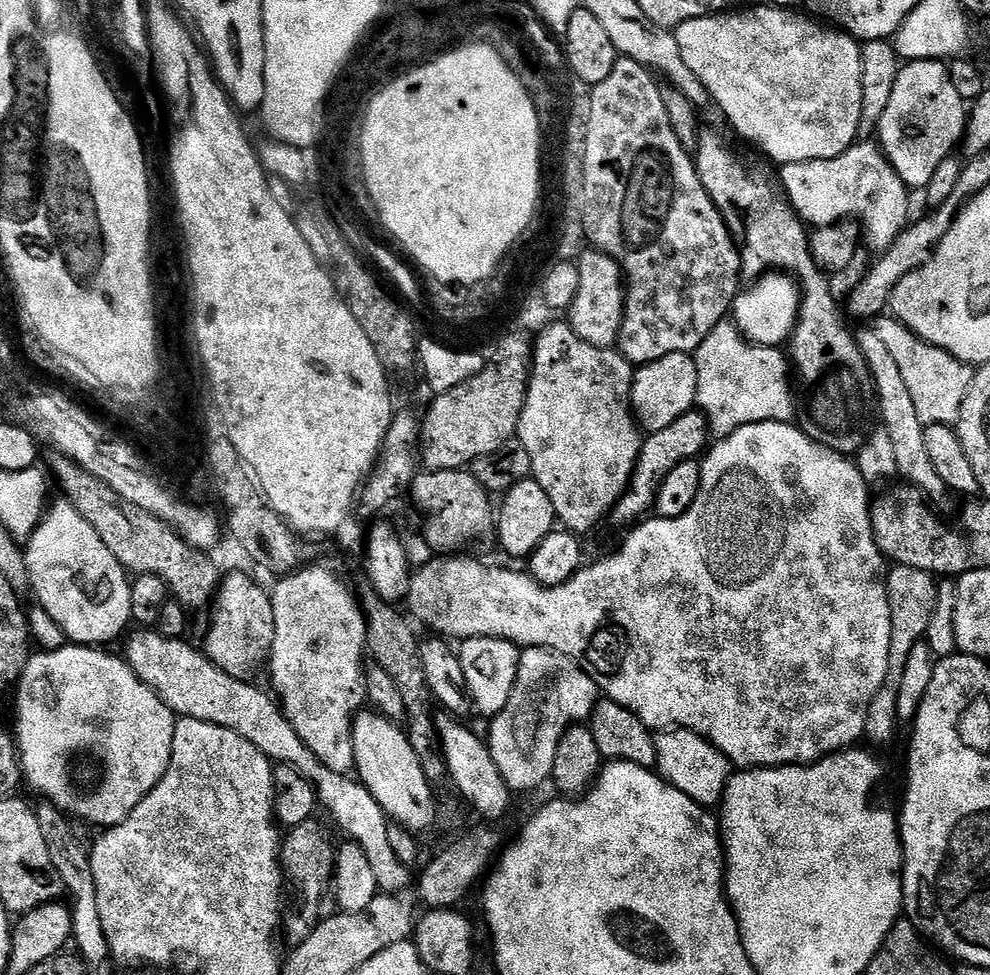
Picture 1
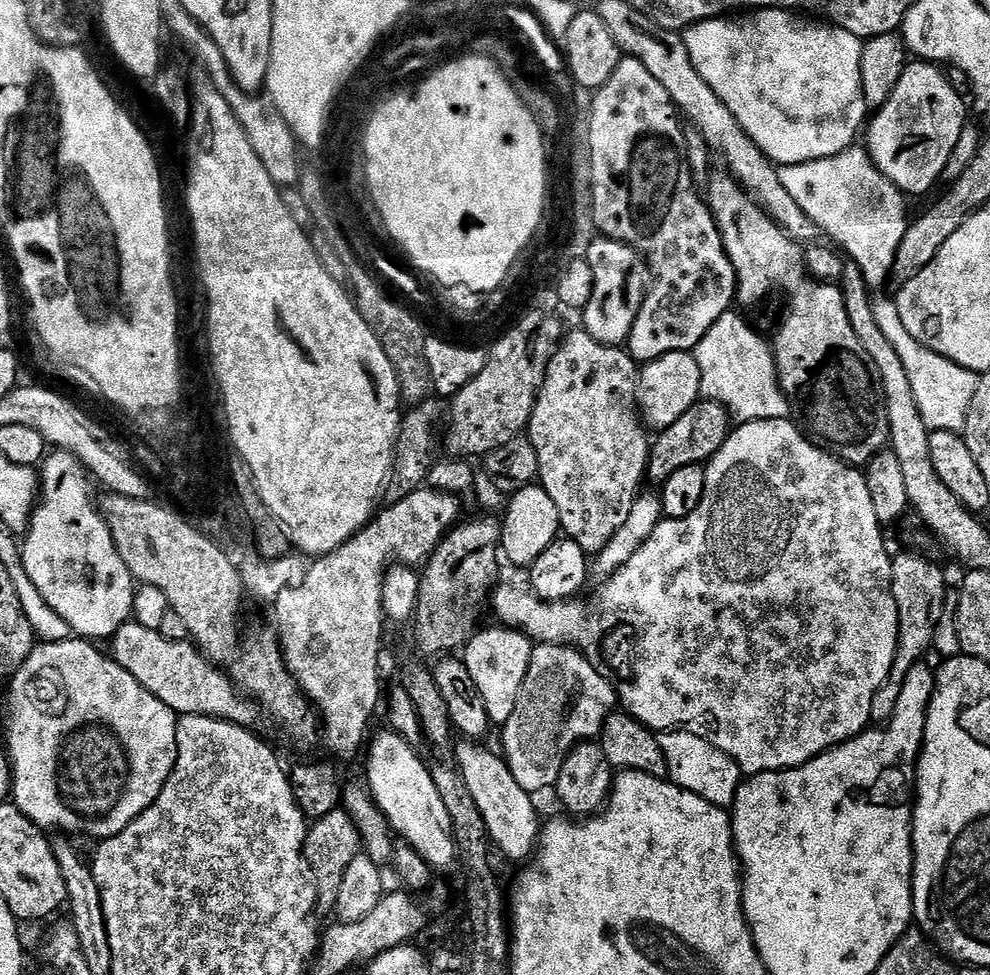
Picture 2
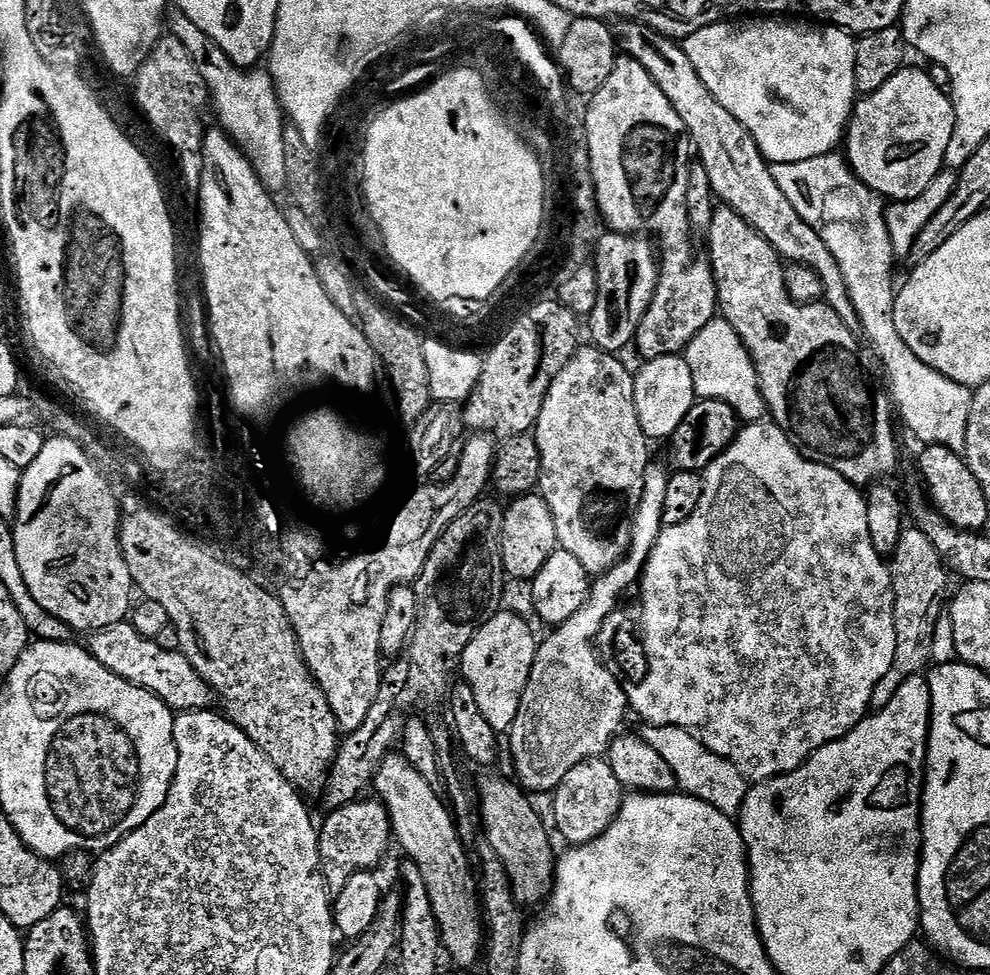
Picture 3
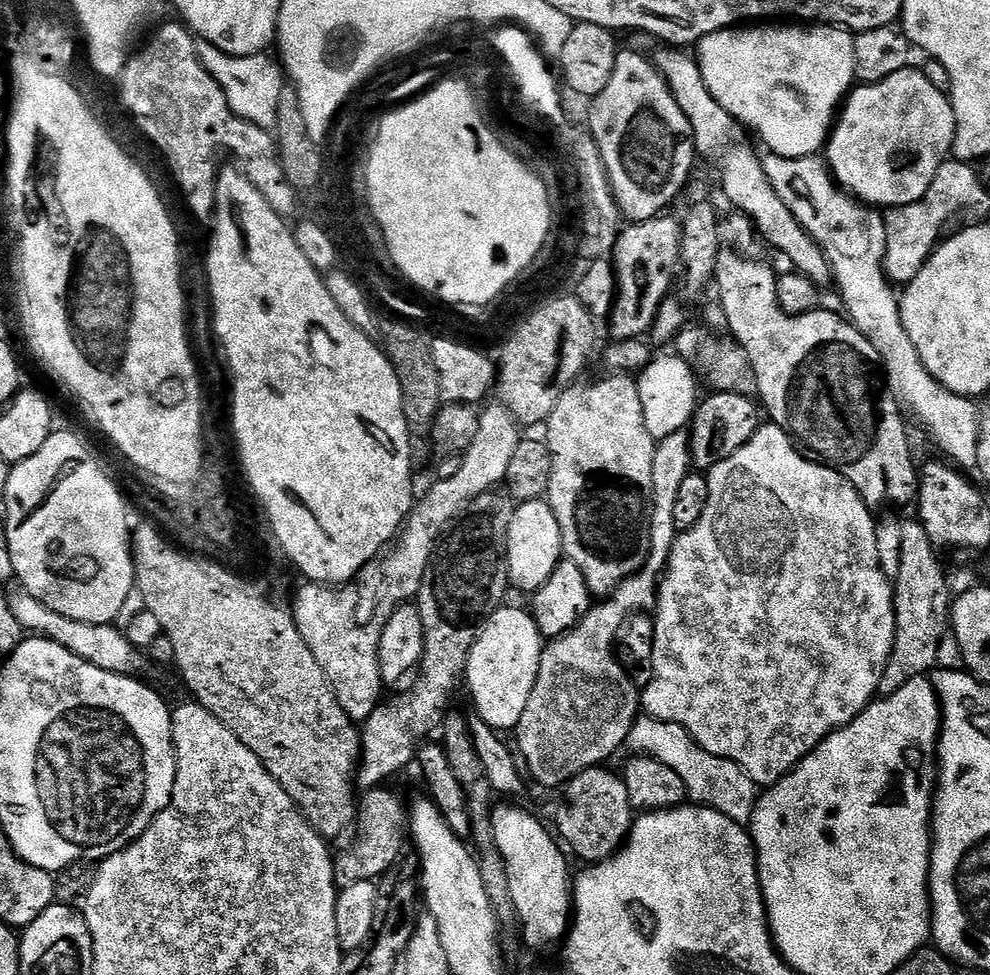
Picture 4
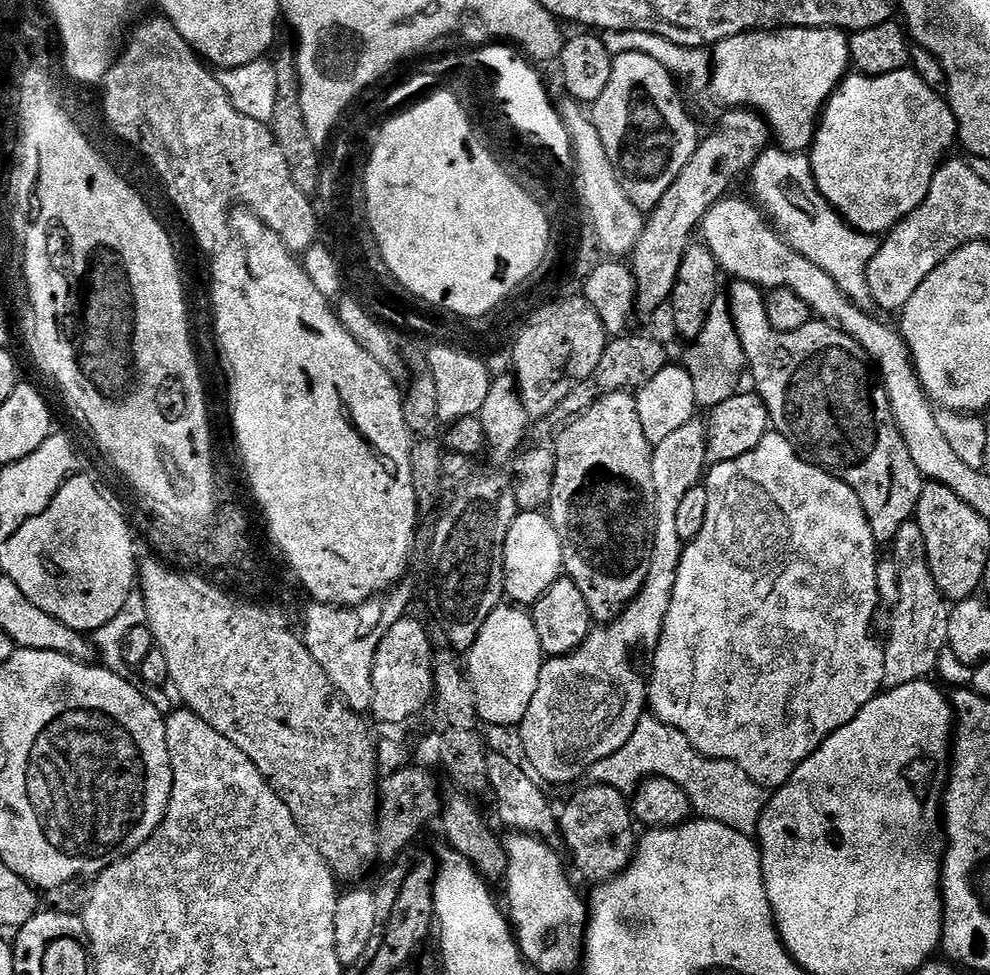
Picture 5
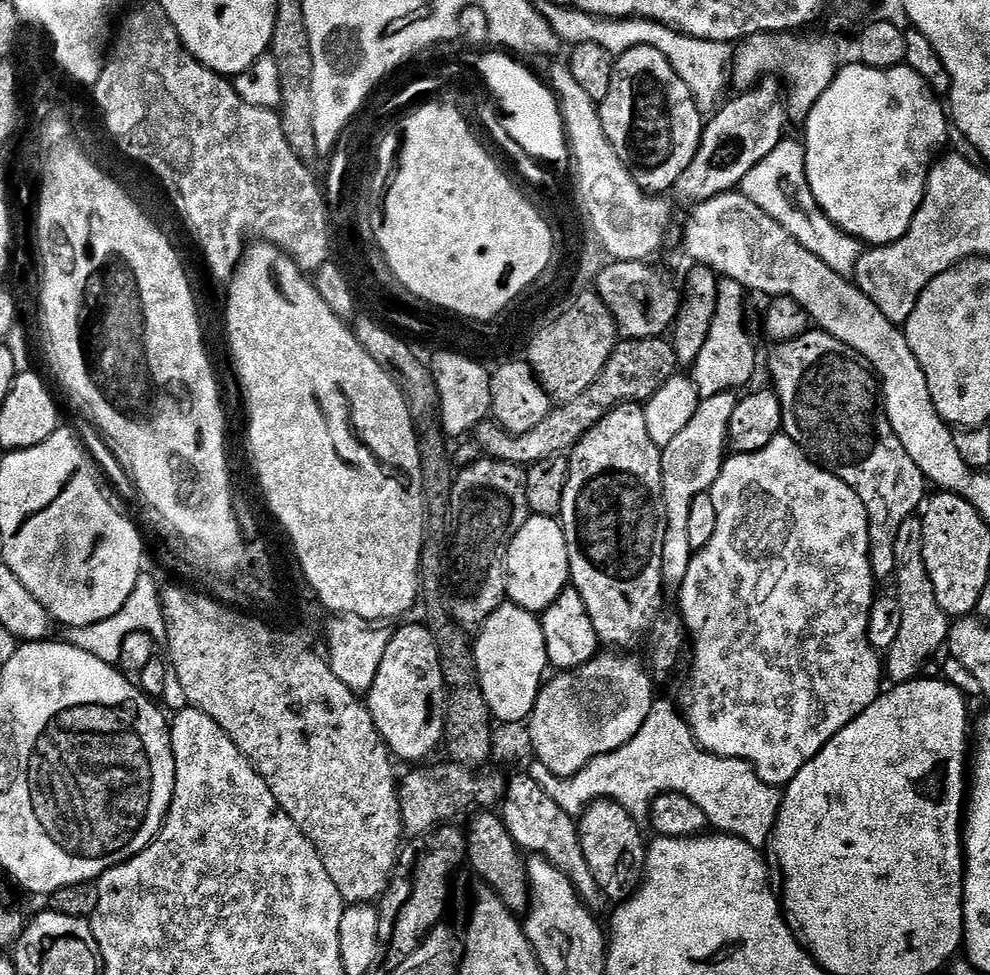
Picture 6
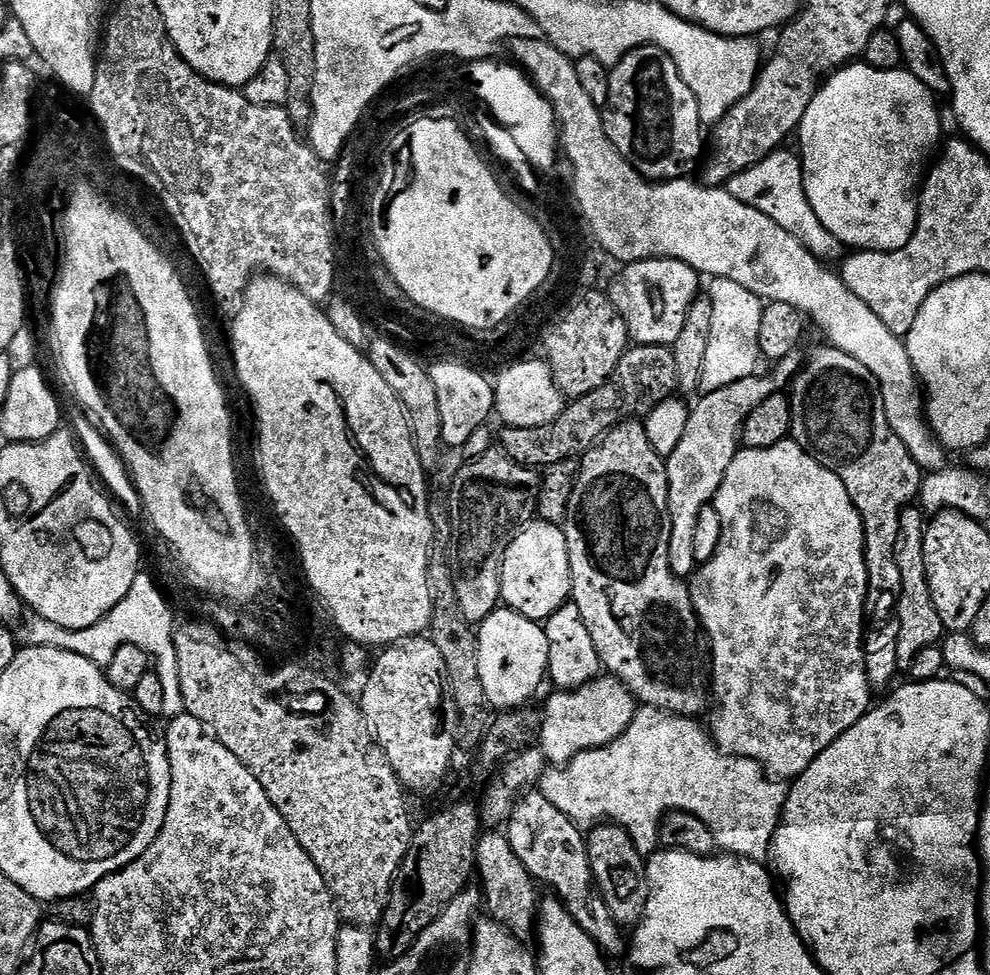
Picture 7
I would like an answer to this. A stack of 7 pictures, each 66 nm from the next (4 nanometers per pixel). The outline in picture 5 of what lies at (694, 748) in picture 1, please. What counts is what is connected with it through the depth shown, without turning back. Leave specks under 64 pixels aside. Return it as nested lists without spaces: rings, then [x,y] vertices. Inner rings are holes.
[[[646,714],[638,722],[630,742],[610,758],[602,758],[590,769],[590,776],[597,784],[609,784],[625,794],[637,789],[645,779],[661,776],[676,782],[689,795],[692,807],[705,820],[722,822],[742,834],[752,836],[759,829],[766,803],[765,789],[756,784],[734,762],[715,760],[703,756],[674,726]],[[700,811],[700,812],[699,812]]]

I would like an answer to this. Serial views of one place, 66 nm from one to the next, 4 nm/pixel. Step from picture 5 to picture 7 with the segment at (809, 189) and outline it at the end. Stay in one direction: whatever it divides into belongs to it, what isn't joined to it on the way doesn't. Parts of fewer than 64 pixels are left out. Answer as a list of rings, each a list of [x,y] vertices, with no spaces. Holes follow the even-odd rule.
[[[777,150],[772,152],[762,162],[750,166],[745,172],[739,172],[737,176],[731,176],[726,185],[730,194],[738,198],[738,202],[746,202],[746,206],[754,206],[754,210],[762,210],[766,218],[774,218],[782,230],[786,230],[810,254],[814,254],[821,262],[833,262],[841,259],[842,245],[822,222],[818,222],[818,214],[814,214],[814,206],[810,206],[810,198],[806,198],[806,186],[804,185],[804,168],[800,165],[799,155],[795,151],[784,152]]]

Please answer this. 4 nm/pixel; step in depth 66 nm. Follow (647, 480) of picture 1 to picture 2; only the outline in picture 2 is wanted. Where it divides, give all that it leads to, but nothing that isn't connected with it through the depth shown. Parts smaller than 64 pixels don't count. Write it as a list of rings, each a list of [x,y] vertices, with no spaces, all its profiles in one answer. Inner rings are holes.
[[[703,398],[697,400],[694,406],[690,406],[690,410],[686,410],[686,414],[682,414],[682,418],[678,418],[678,422],[663,429],[657,435],[660,437],[651,441],[647,475],[663,478],[682,470],[682,466],[707,465],[712,456],[722,450],[729,431],[730,417],[727,409],[716,401]]]

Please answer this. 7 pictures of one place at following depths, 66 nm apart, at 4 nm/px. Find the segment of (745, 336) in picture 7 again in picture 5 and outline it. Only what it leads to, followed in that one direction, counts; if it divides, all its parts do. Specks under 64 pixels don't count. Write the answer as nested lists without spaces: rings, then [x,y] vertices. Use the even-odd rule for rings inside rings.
[[[718,298],[710,306],[706,324],[702,326],[702,334],[698,334],[698,338],[689,348],[692,349],[685,354],[682,364],[688,369],[690,382],[694,382],[697,405],[701,409],[710,410],[726,398],[735,396],[741,387],[740,375],[745,375],[746,372],[746,361],[727,299]]]

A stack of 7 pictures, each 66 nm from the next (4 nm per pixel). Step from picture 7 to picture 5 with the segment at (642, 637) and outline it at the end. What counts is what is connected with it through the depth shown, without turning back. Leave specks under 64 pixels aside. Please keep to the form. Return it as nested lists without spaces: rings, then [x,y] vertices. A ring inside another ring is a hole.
[[[628,390],[601,396],[585,412],[567,421],[559,432],[560,437],[554,443],[554,490],[546,515],[562,542],[564,572],[578,582],[593,621],[611,622],[640,595],[652,565],[652,547],[656,541],[653,445],[642,431],[635,395]]]

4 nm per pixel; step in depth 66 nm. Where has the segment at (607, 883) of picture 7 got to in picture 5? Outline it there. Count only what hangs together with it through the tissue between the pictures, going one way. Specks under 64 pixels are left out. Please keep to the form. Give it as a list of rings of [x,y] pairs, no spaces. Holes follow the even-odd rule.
[[[588,782],[558,812],[558,832],[561,837],[564,835],[564,844],[577,870],[595,882],[613,880],[631,864],[638,847],[636,830],[629,797],[609,784]]]

